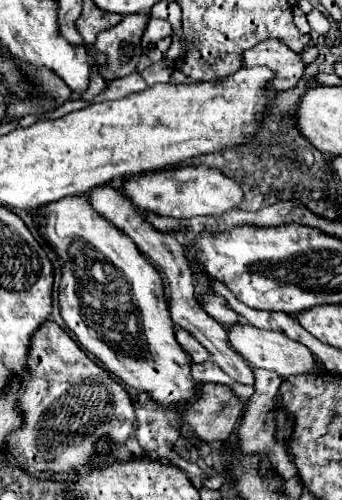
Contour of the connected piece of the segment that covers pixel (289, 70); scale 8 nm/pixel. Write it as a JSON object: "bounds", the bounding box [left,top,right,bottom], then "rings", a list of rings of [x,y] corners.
{"bounds":[243,40,305,92],"rings":[[[265,40],[245,50],[243,68],[251,68],[251,66],[267,66],[269,70],[273,70],[275,76],[269,82],[269,90],[273,92],[295,88],[305,72],[301,56],[285,48],[285,44],[277,40]]]}

